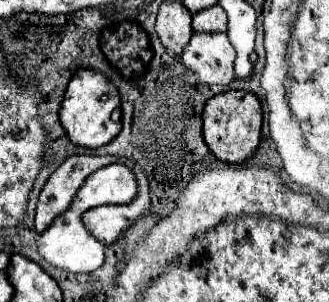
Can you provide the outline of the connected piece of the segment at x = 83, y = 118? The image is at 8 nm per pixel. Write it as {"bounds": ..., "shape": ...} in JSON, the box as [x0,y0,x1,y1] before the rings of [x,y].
{"bounds":[60,69,122,149],"shape":[[[80,69],[68,83],[62,109],[60,109],[60,123],[66,129],[72,145],[86,147],[86,149],[98,149],[102,145],[108,145],[122,129],[118,107],[120,107],[120,95],[104,79],[104,75],[92,69]]]}

